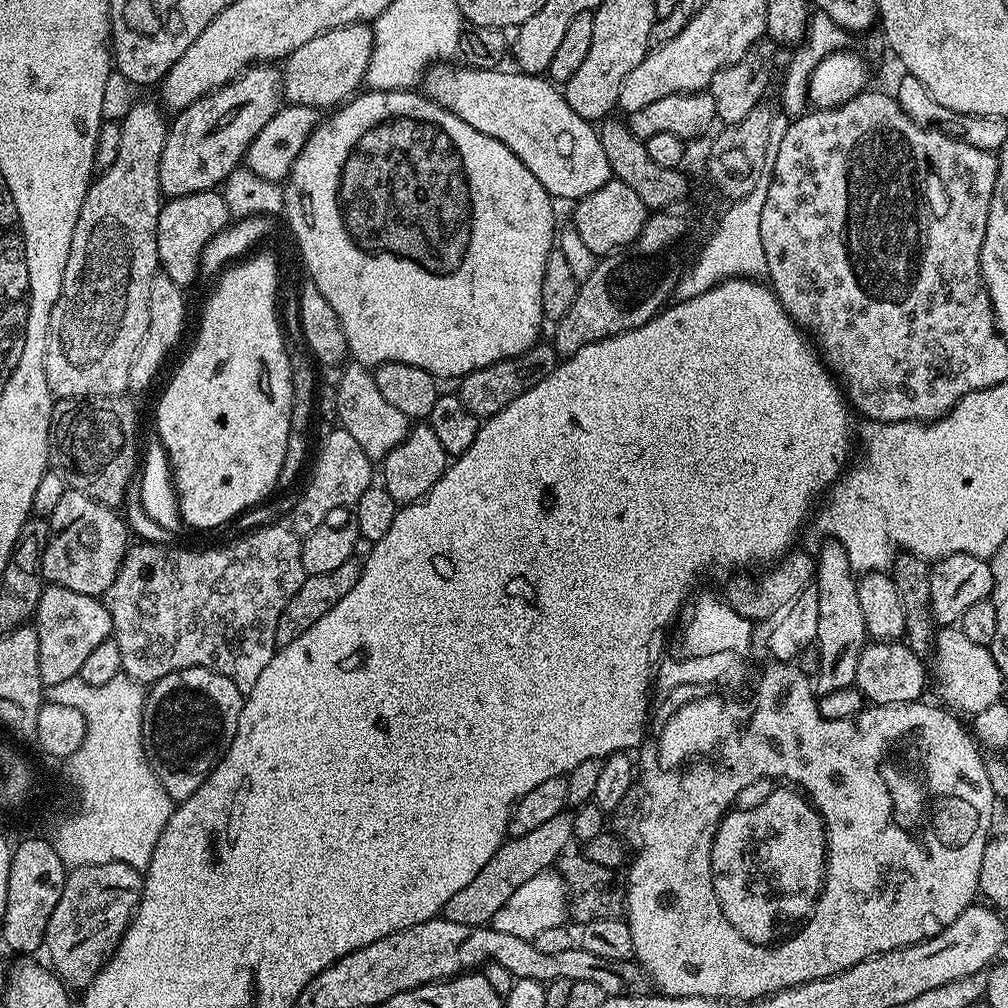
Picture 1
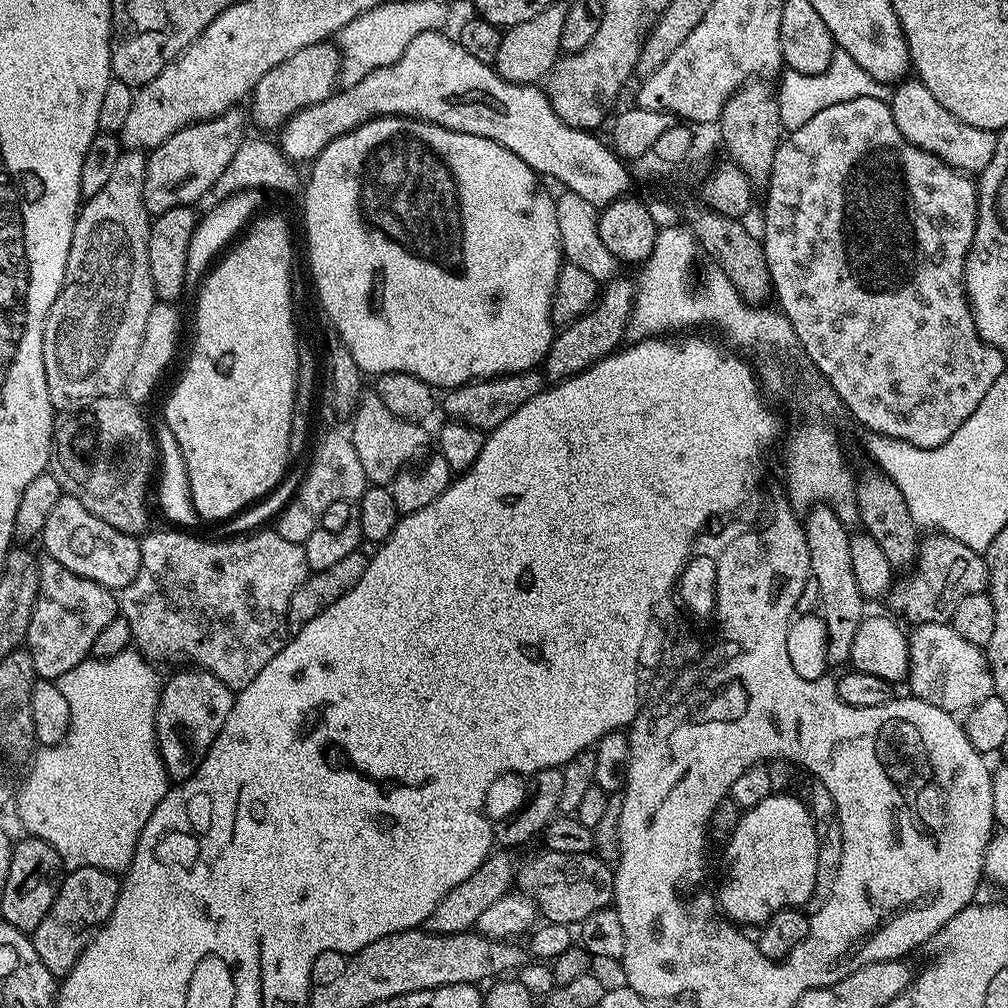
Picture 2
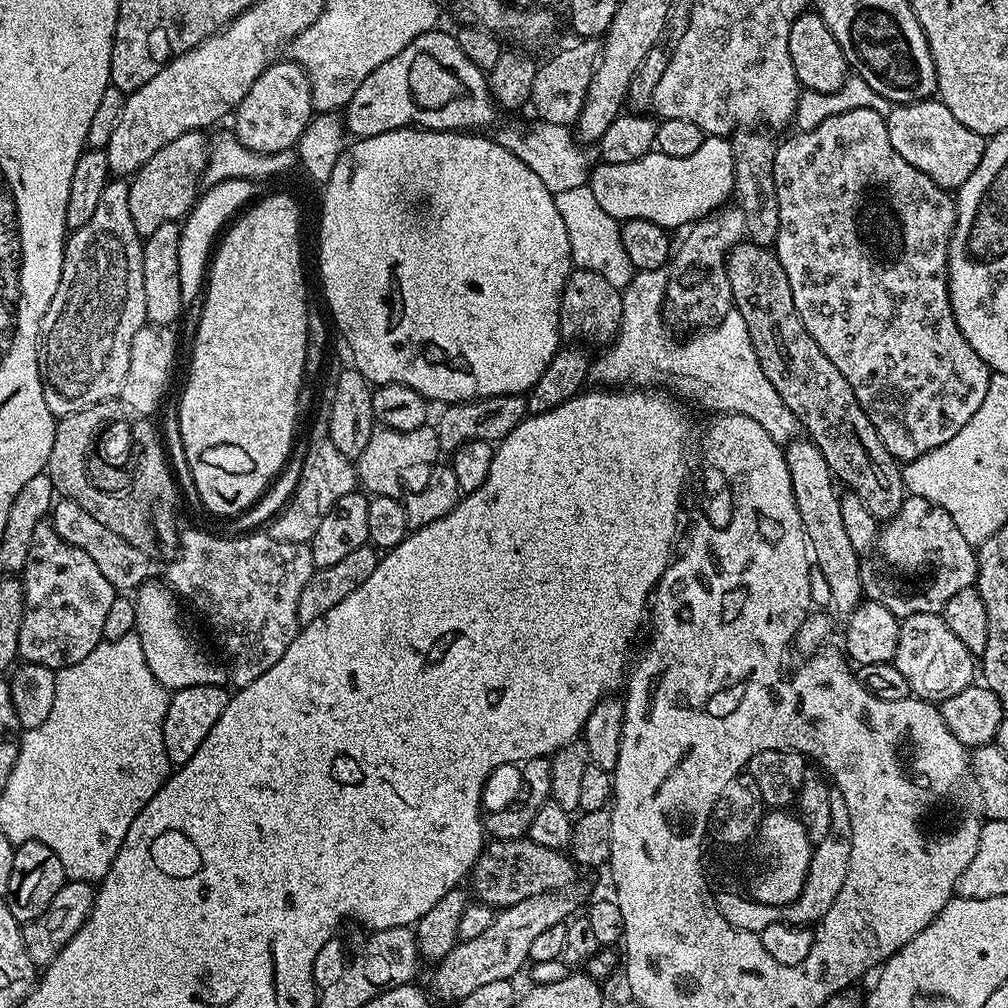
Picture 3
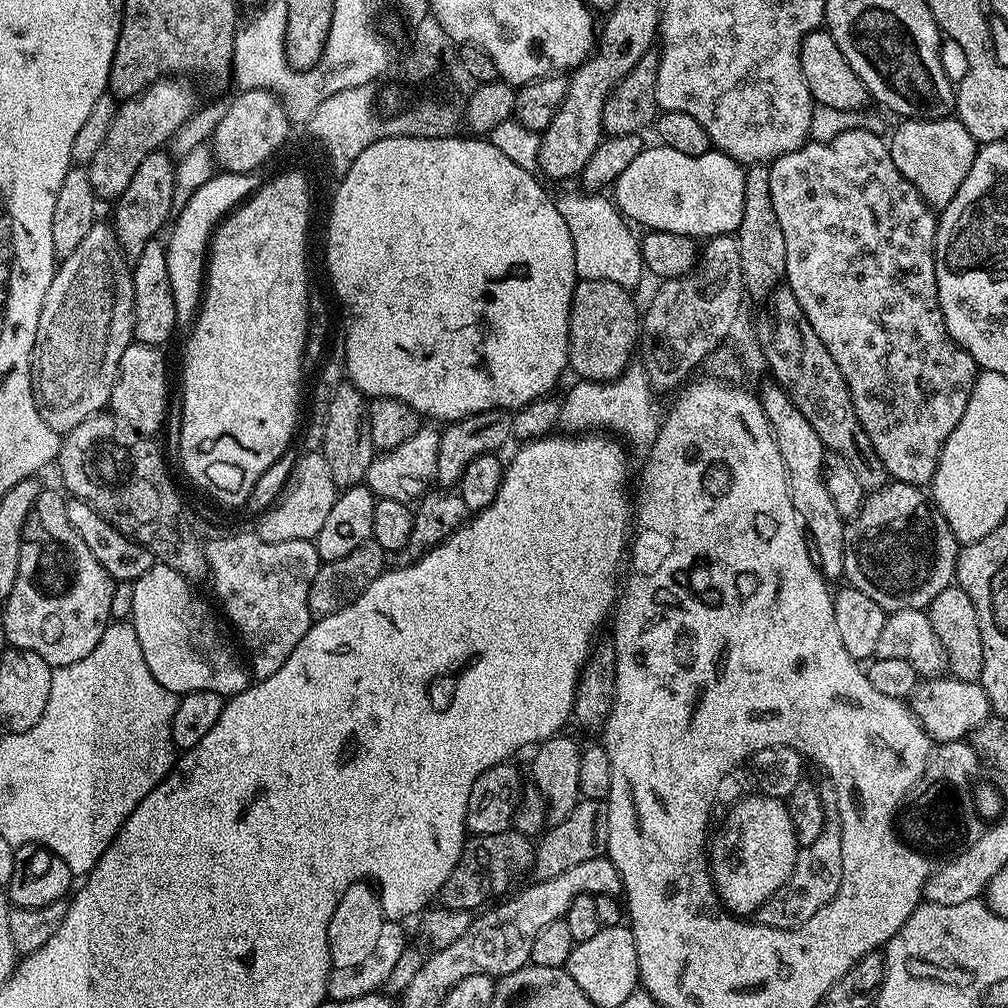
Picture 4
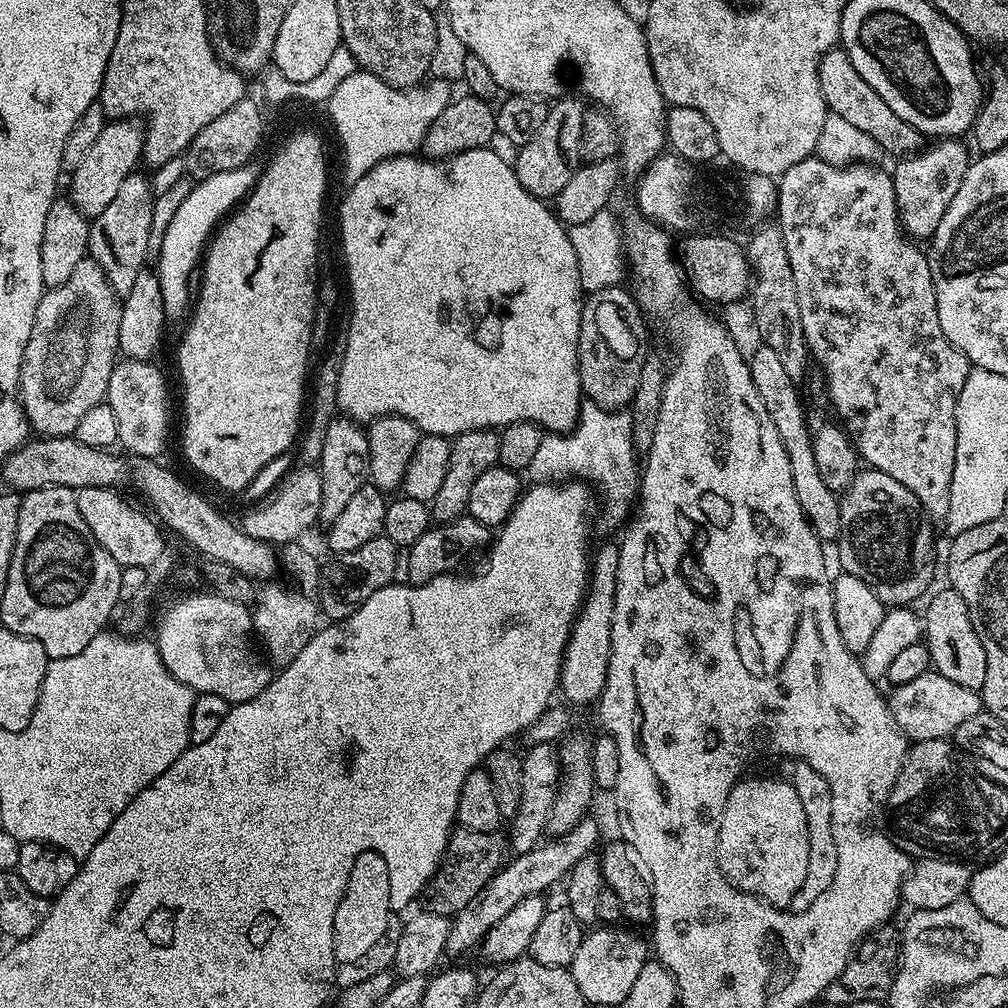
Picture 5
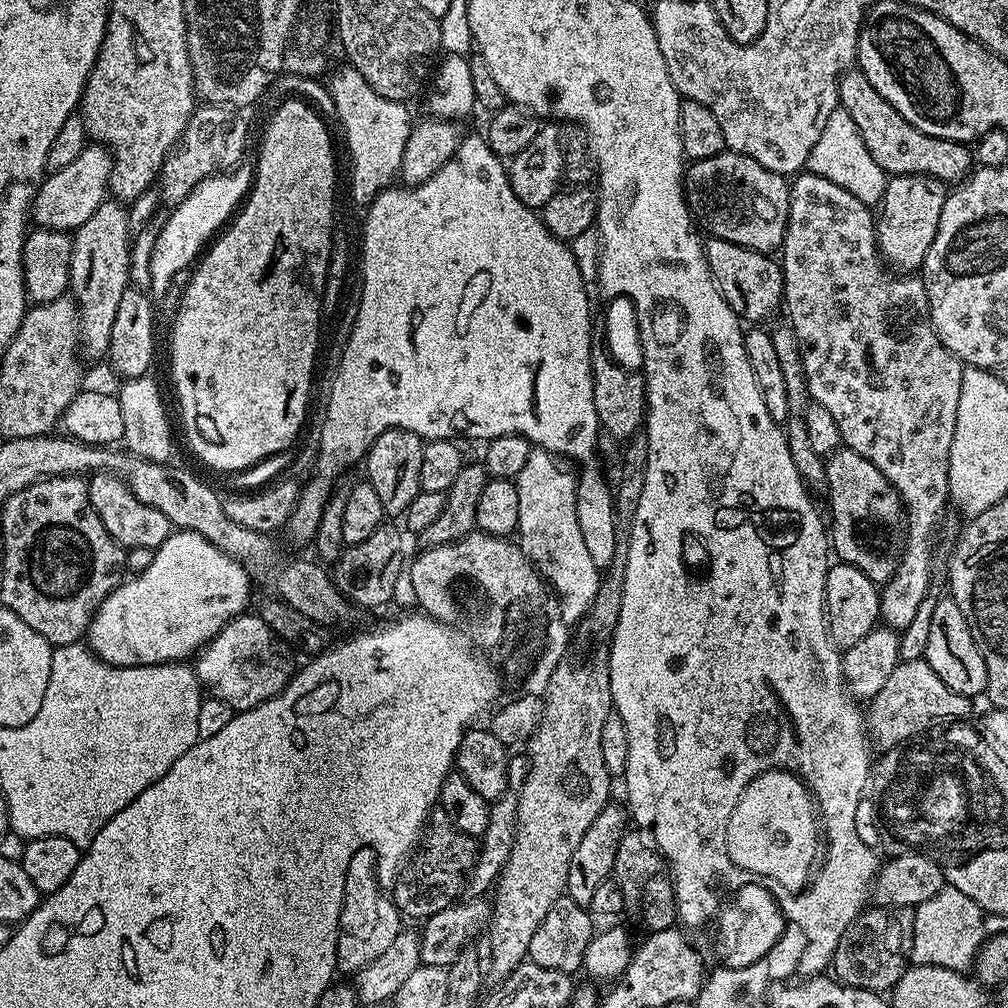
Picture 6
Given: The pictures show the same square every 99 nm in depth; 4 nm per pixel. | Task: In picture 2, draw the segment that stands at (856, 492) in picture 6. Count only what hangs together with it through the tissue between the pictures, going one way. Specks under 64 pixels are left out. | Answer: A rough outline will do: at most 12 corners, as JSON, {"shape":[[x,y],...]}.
{"shape":[[943,534],[919,541],[886,604],[912,626],[949,623],[988,587],[985,557]]}

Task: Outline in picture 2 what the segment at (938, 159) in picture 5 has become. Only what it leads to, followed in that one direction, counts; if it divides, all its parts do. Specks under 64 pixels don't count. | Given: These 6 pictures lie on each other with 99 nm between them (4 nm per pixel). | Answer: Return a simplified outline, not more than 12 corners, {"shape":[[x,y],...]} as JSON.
{"shape":[[920,79],[890,103],[906,142],[965,174],[994,158],[997,133],[954,118]]}

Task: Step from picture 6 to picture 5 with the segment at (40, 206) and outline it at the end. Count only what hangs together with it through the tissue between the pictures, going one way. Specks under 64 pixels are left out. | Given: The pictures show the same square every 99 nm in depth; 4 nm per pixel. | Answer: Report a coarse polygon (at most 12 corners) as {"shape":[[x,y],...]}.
{"shape":[[105,123],[70,174],[72,205],[110,206],[141,163],[144,128]]}

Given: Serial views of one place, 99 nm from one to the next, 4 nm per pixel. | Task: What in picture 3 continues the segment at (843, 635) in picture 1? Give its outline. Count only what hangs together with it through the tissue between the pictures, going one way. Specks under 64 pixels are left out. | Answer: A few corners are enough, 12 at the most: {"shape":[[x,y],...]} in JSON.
{"shape":[[807,438],[784,448],[811,559],[840,618],[864,596],[837,481]]}

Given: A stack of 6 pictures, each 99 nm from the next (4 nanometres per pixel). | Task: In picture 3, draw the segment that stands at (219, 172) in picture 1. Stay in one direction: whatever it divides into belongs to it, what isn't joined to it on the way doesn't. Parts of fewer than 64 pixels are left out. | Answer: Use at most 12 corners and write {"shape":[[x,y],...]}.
{"shape":[[209,137],[166,142],[131,177],[141,238],[198,199]]}

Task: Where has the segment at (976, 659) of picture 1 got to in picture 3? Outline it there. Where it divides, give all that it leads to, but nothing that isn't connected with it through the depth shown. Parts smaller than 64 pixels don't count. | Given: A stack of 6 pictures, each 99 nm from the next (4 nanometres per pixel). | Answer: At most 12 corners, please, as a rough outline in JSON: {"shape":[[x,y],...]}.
{"shape":[[940,614],[900,620],[894,663],[911,695],[943,702],[978,664]]}

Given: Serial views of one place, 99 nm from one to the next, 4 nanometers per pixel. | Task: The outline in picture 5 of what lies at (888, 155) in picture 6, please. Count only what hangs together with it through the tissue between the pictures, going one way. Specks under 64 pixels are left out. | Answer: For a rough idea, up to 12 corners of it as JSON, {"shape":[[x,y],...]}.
{"shape":[[843,47],[818,66],[829,113],[870,134],[893,157],[925,137],[898,118]]}

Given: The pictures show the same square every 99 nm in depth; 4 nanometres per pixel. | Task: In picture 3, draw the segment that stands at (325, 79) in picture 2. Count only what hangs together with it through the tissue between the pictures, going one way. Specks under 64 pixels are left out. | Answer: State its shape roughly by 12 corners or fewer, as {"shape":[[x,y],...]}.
{"shape":[[269,63],[234,113],[252,151],[295,149],[314,115],[307,73]]}

